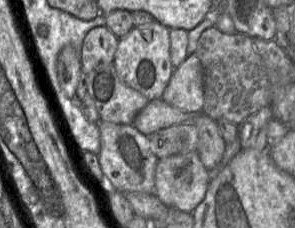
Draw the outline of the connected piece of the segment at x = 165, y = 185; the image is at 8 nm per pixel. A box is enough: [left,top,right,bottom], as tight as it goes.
[154,150,208,212]

